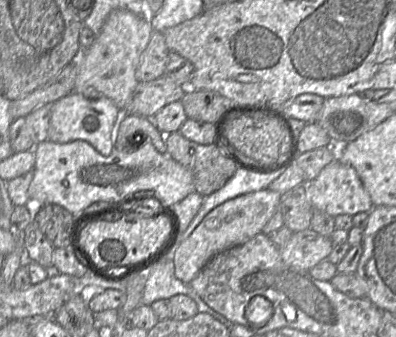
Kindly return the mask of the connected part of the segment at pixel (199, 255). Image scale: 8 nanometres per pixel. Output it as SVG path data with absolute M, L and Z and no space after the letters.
M264 189L227 200L212 209L176 249L173 259L175 276L189 284L211 258L262 233L265 225L280 208L282 198L281 193Z

